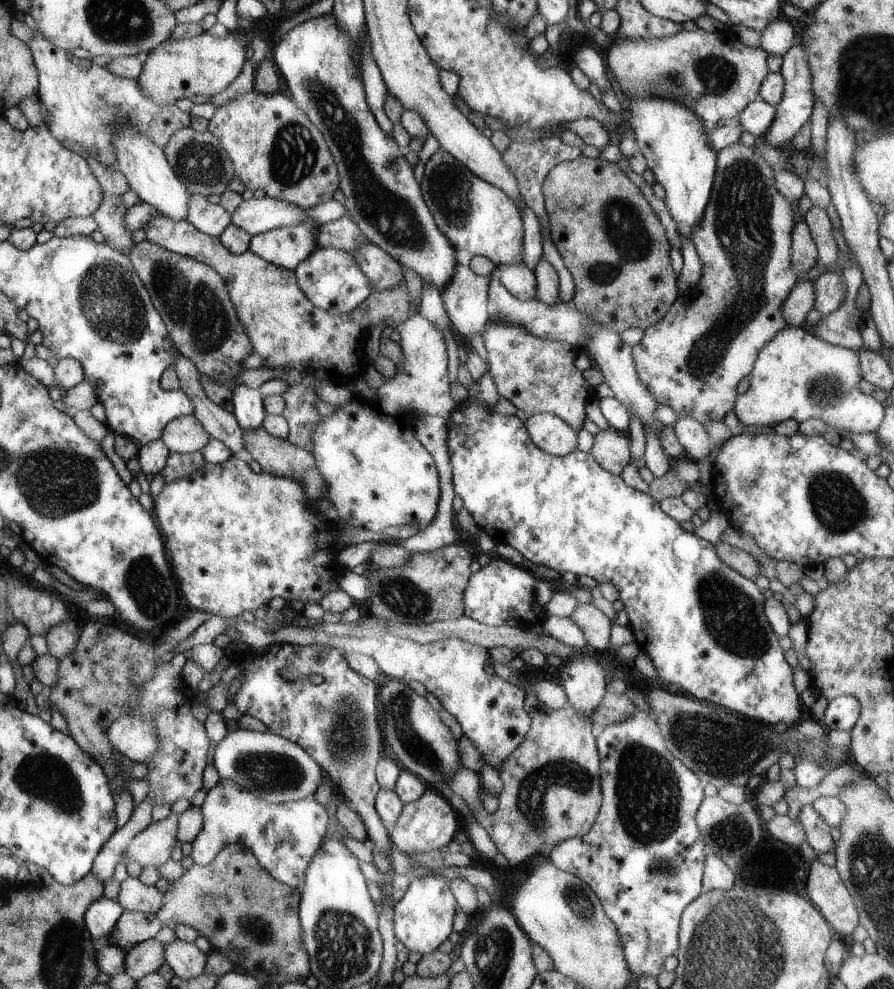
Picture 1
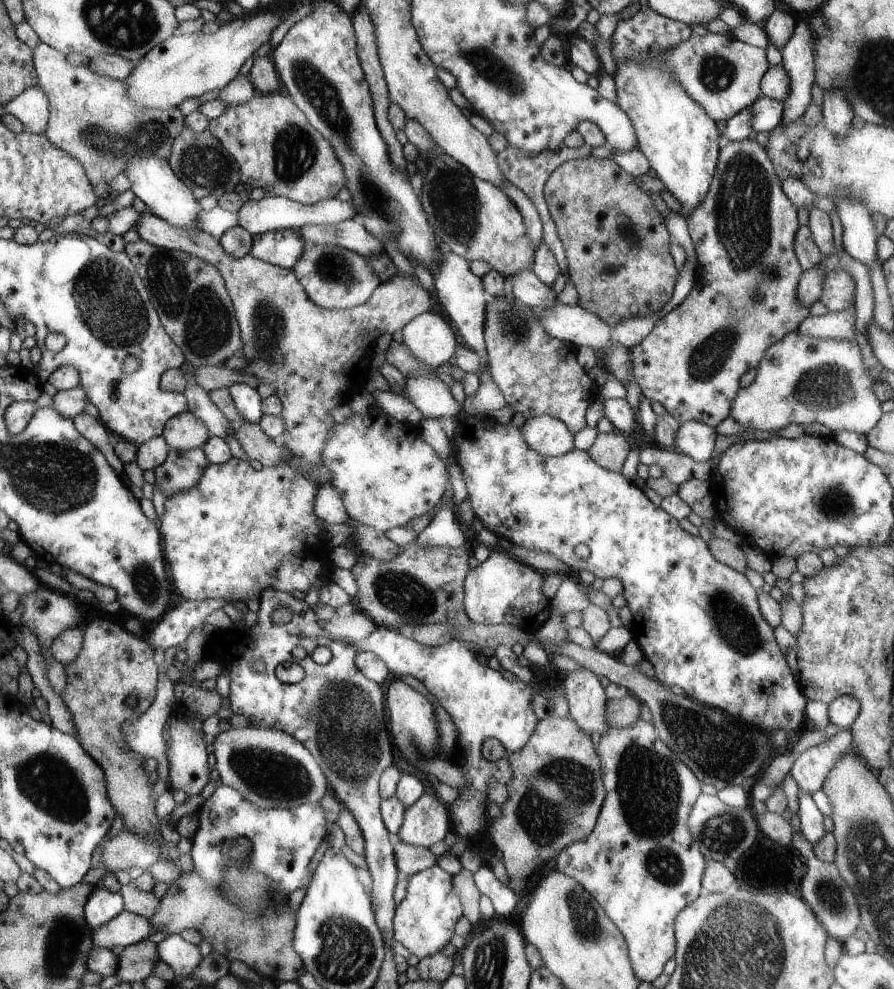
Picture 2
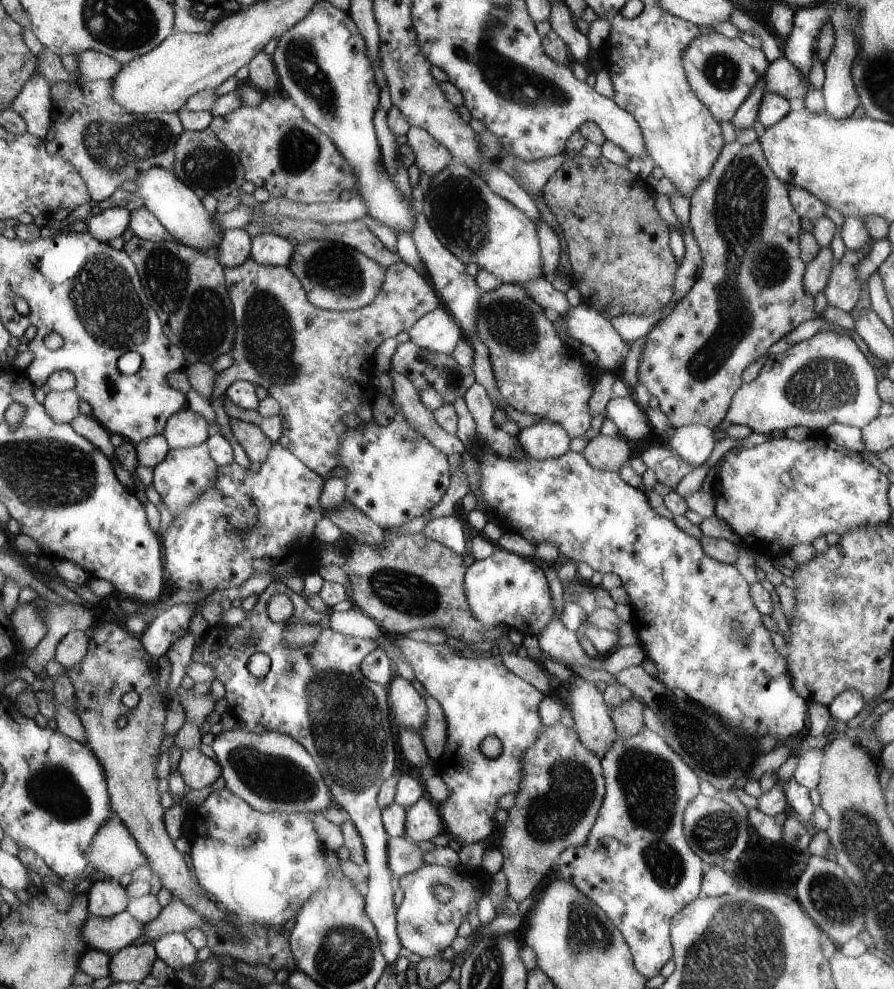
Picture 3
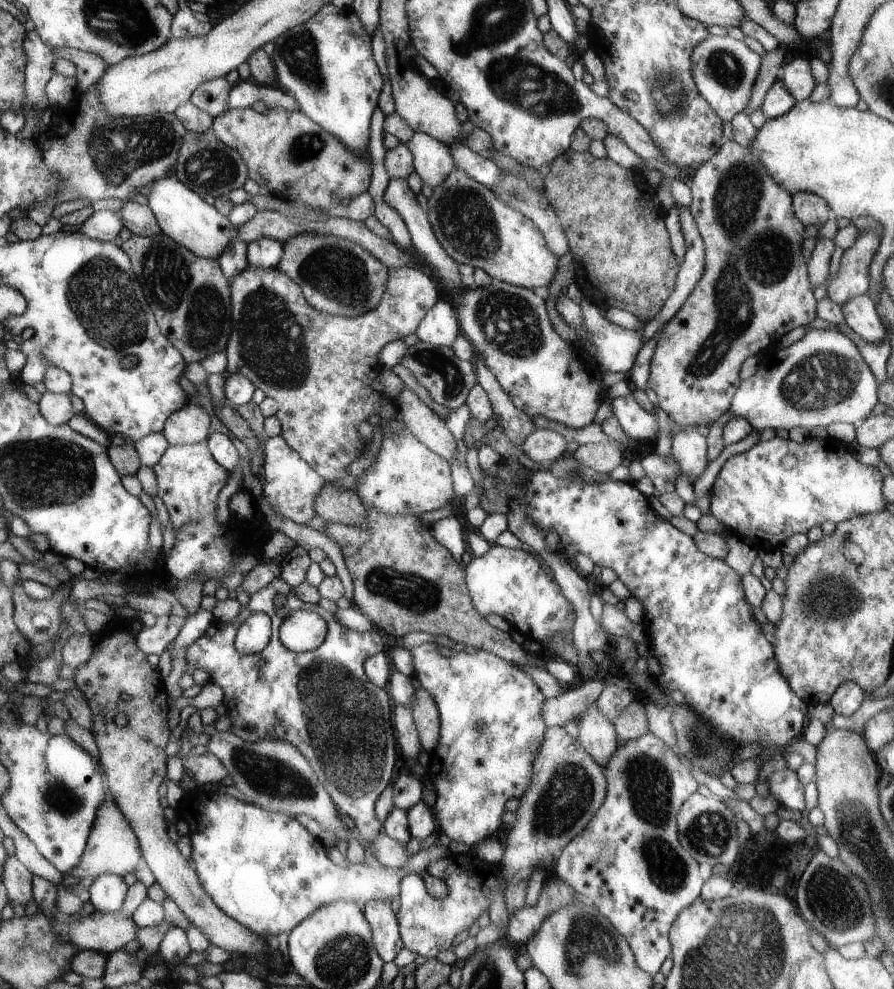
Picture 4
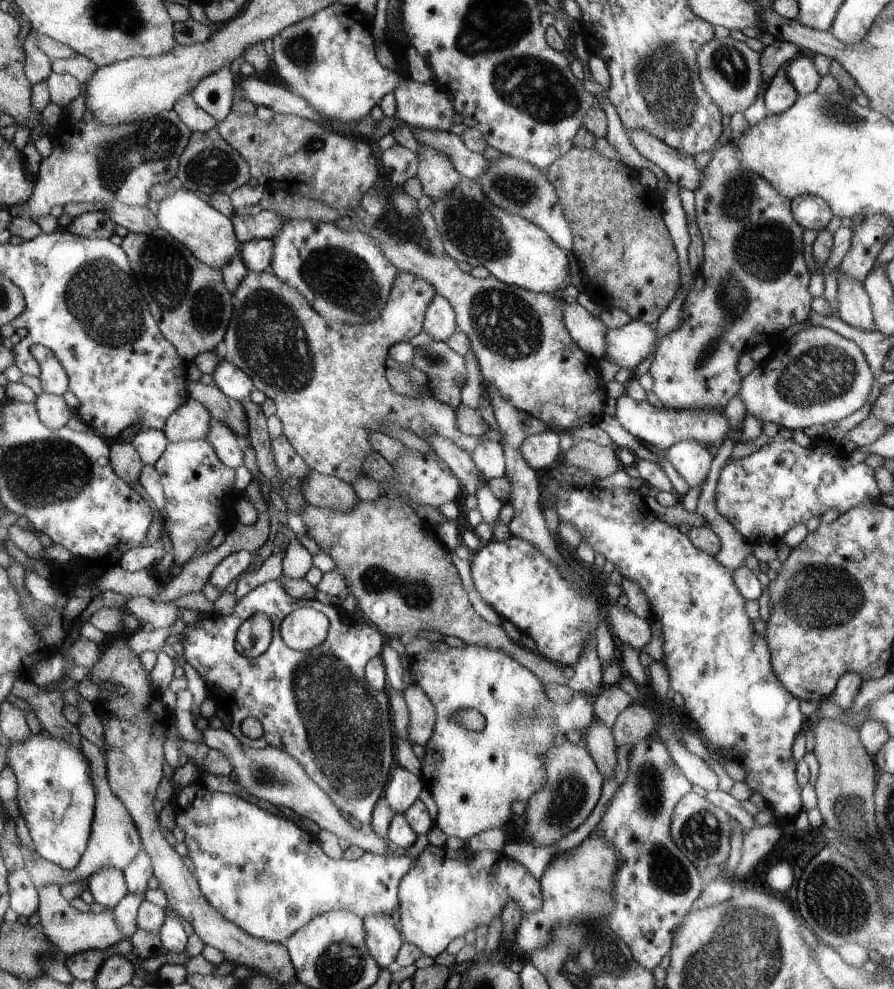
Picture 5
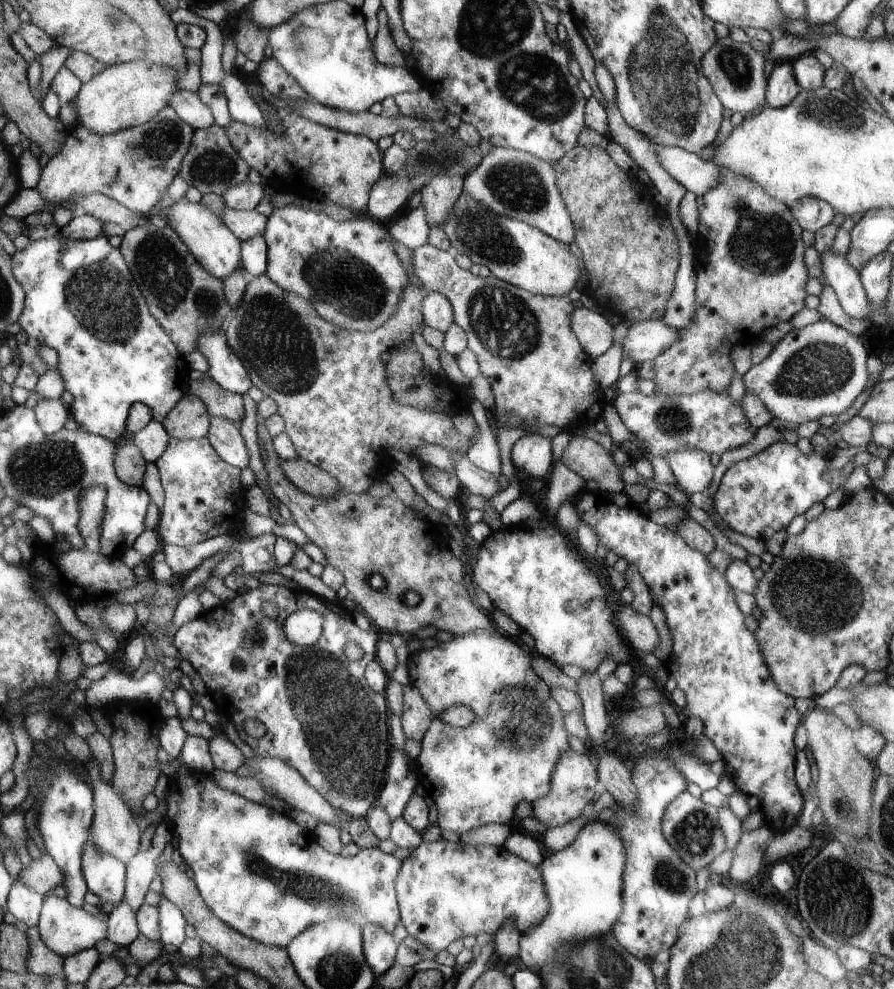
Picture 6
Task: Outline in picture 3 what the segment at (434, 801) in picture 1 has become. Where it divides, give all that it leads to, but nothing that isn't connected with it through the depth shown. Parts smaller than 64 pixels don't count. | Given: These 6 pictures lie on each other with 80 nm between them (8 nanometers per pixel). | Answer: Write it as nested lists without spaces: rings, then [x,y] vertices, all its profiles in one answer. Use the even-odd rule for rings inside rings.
[[[421,800],[415,806],[406,809],[406,825],[404,826],[404,837],[412,842],[432,841],[434,836],[445,833],[445,820],[436,808]]]

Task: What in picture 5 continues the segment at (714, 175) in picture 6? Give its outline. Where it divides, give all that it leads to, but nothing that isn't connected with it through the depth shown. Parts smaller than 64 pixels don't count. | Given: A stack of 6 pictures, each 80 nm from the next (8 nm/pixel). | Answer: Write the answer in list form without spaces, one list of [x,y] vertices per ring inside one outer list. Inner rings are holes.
[[[630,128],[628,139],[642,157],[643,162],[649,161],[662,168],[673,184],[686,188],[692,193],[700,186],[704,169],[696,164],[696,160],[692,156],[686,156],[686,154],[680,154],[678,150],[672,150],[670,146],[652,134],[648,134],[642,128]]]

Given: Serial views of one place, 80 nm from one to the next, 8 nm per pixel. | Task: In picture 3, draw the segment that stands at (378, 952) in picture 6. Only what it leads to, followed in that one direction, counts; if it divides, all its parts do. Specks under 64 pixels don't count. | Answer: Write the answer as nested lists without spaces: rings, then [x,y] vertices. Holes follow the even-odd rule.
[[[272,582],[260,596],[252,611],[248,611],[244,622],[238,626],[229,626],[219,623],[215,626],[208,625],[204,637],[195,645],[192,654],[193,662],[204,662],[214,670],[216,679],[224,684],[226,689],[226,702],[228,713],[240,721],[239,728],[245,728],[246,732],[262,734],[262,732],[280,732],[294,738],[310,754],[318,770],[322,772],[324,783],[328,786],[333,803],[352,820],[354,827],[360,834],[366,856],[365,869],[368,874],[366,896],[366,914],[372,920],[377,930],[378,939],[381,940],[381,950],[388,964],[394,963],[400,957],[402,946],[397,933],[397,910],[394,907],[393,895],[397,887],[397,879],[394,872],[388,868],[388,848],[386,842],[390,838],[385,830],[384,817],[378,797],[382,784],[394,774],[396,770],[396,742],[394,732],[390,726],[390,710],[388,710],[389,696],[386,696],[386,688],[365,678],[361,671],[361,663],[366,654],[379,648],[376,639],[362,640],[362,638],[350,638],[334,632],[330,628],[329,614],[316,612],[306,602],[304,595],[292,592],[282,582]],[[276,593],[286,595],[294,605],[294,613],[287,624],[272,622],[267,614],[267,606],[270,598]],[[294,624],[318,624],[320,636],[312,646],[304,648],[290,648],[284,642],[284,630]],[[255,653],[265,653],[272,660],[270,672],[262,678],[252,676],[247,665],[249,658]]]

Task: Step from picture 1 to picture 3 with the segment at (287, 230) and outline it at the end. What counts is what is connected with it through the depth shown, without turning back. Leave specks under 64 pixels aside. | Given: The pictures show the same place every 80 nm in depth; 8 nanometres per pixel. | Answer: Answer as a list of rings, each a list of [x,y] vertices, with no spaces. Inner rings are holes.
[[[264,232],[252,238],[250,258],[264,265],[288,267],[294,256],[294,245],[295,242],[288,238]]]

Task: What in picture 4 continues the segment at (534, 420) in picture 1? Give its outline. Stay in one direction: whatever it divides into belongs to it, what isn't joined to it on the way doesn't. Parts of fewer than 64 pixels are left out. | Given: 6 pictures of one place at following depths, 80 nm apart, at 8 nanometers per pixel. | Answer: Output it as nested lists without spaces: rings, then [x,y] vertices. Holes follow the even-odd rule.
[[[536,428],[532,434],[528,434],[521,448],[533,462],[546,467],[563,456],[568,443],[559,432]]]

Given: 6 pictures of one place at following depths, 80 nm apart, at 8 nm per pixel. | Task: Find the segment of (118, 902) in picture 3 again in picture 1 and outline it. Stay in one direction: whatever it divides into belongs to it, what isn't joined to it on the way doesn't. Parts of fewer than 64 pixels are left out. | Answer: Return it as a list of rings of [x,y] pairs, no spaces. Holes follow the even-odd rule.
[[[106,896],[98,898],[98,902],[94,902],[85,914],[85,926],[93,940],[110,942],[117,923],[125,912],[116,900],[110,900]]]

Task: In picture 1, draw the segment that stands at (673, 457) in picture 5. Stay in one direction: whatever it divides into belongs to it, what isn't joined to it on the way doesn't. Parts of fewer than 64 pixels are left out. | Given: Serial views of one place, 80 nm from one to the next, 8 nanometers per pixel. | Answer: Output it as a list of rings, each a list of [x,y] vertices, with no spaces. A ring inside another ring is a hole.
[[[690,415],[678,418],[674,424],[674,436],[693,461],[706,456],[706,452],[711,452],[714,448],[702,423],[692,419]]]

